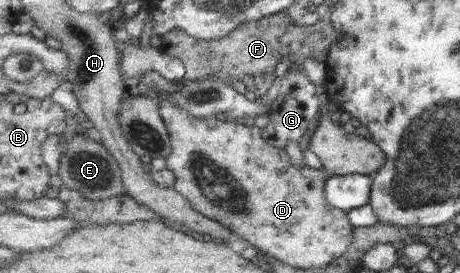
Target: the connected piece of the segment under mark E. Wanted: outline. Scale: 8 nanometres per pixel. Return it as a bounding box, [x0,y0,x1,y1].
[60,132,125,199]

